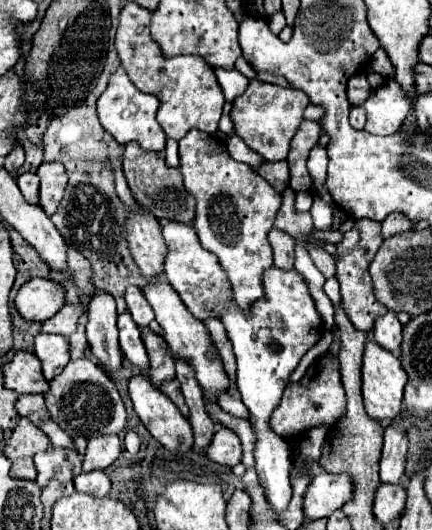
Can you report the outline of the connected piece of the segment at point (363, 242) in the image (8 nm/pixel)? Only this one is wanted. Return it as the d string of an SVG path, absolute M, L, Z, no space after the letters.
M357 219L353 227L343 233L343 239L335 245L335 263L337 263L337 281L341 285L341 307L347 313L349 321L357 331L369 333L373 329L373 321L377 315L387 313L383 303L377 303L373 293L373 283L369 277L369 263L373 261L379 245L381 245L381 223L371 219Z

